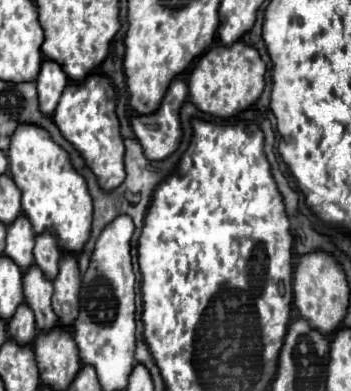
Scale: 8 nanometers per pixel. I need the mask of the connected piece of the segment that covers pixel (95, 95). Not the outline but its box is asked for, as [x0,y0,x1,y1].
[53,74,125,192]

